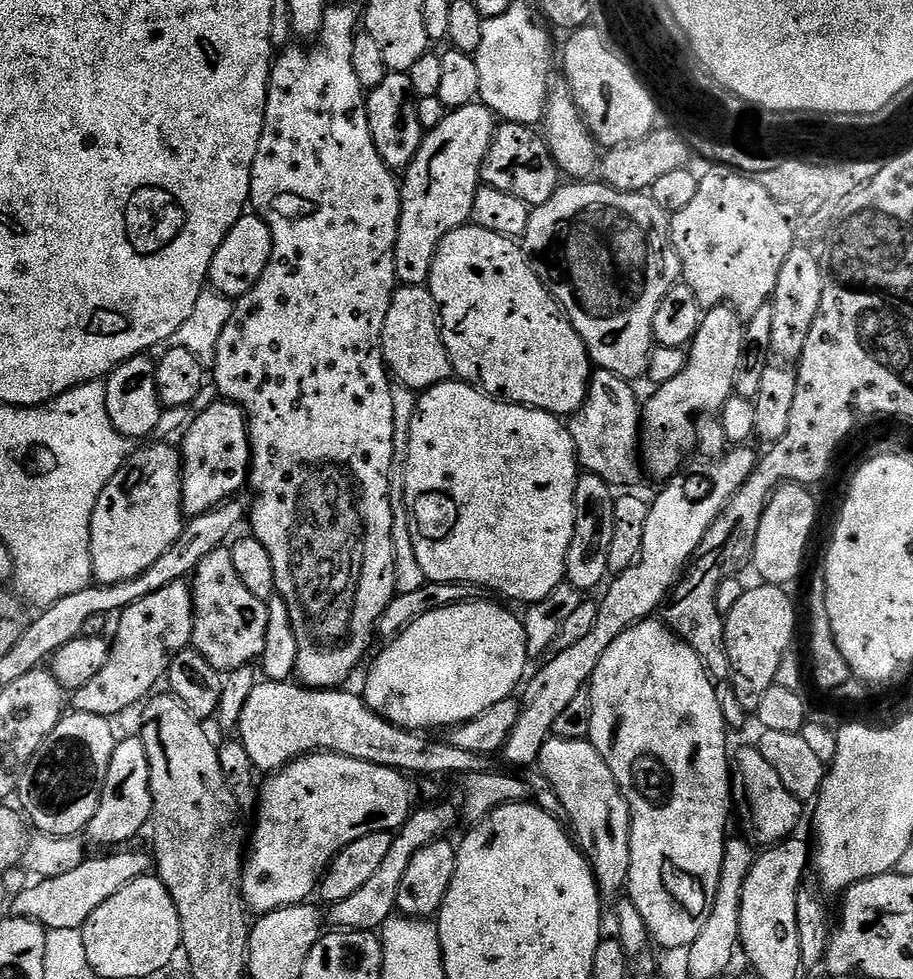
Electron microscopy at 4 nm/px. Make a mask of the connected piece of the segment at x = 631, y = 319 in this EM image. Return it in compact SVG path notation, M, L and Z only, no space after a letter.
M568 182L557 188L555 194L550 199L541 204L535 205L530 214L530 222L526 226L522 237L522 247L532 262L532 268L538 274L538 278L547 286L548 292L560 303L560 309L564 311L569 322L574 326L574 330L578 334L578 338L582 338L582 342L588 351L588 357L592 359L596 368L605 368L614 374L618 374L624 380L636 382L639 376L643 377L648 370L648 357L650 349L653 347L654 341L654 310L658 310L658 302L662 302L662 298L675 286L681 279L680 259L672 245L672 234L670 231L669 213L662 210L662 206L658 206L658 202L654 202L651 195L643 192L619 192L608 187L603 182Z

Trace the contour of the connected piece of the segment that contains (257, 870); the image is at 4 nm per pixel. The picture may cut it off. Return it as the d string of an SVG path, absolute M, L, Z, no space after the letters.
M314 752L311 756L299 756L297 760L287 764L279 772L273 772L263 781L259 789L259 805L254 812L256 818L256 829L250 832L250 847L246 852L244 861L244 903L253 913L263 914L273 912L279 908L285 908L291 904L302 904L309 899L308 896L317 891L320 879L324 876L324 871L332 864L335 858L350 842L358 842L358 838L366 838L366 834L375 832L395 833L402 825L408 821L409 816L414 811L412 804L412 788L408 785L409 777L403 772L396 772L393 768L386 766L374 766L370 762L362 762L358 758L349 756L339 756L336 752Z

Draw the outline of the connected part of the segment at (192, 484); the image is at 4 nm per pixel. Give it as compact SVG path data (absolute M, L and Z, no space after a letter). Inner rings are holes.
M223 398L217 399L217 404L204 408L196 417L191 417L184 441L178 444L178 463L180 469L180 506L185 517L201 516L220 507L221 504L233 499L240 487L247 485L250 480L252 467L252 447L248 437L248 417L236 404Z

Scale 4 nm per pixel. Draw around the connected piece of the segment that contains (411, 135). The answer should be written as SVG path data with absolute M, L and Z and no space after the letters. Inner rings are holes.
M389 72L388 76L382 78L382 82L371 88L366 96L368 125L374 138L374 146L382 162L386 162L386 166L396 174L407 169L426 135L426 130L418 122L416 102L417 97L412 91L412 83L406 72Z

